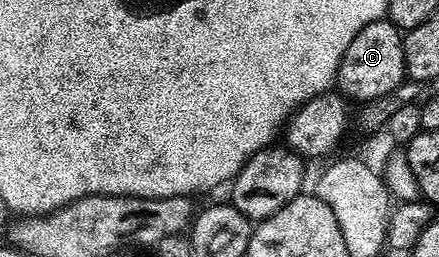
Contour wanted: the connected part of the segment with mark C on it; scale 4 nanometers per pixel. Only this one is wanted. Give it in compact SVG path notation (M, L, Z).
M379 20L360 28L360 32L356 32L356 40L348 44L348 52L344 52L340 60L336 79L337 93L347 99L359 98L359 103L365 104L397 90L407 77L403 37L403 31L388 20Z

